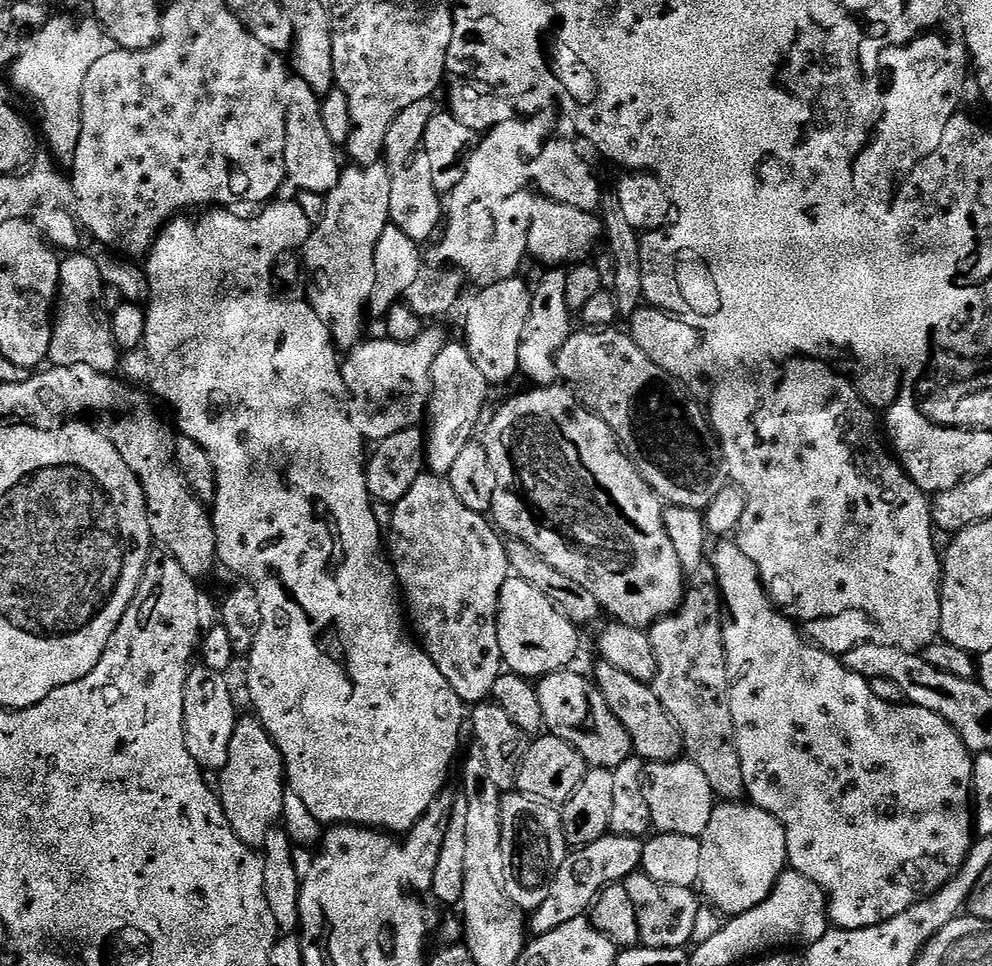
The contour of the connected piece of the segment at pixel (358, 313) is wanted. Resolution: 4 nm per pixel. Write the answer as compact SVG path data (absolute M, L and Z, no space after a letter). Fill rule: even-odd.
M381 162L365 168L348 166L340 173L338 186L326 197L325 214L310 237L316 284L320 287L318 311L333 341L341 349L351 350L365 339L364 308L369 307L374 282L374 250L382 230L390 226L390 186L393 173Z

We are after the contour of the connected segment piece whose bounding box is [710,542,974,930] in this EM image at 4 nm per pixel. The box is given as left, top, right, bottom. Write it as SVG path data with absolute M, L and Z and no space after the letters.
M728 542L717 543L720 545L717 546L716 553L711 553L710 568L712 564L713 570L716 571L717 585L715 584L715 587L722 597L723 607L726 609L722 638L724 639L724 649L726 650L728 676L731 680L728 686L728 696L758 696L758 702L760 702L758 704L758 708L760 708L760 726L762 726L762 720L764 720L764 726L762 726L764 730L774 730L774 728L778 730L778 720L776 718L780 718L780 734L784 734L784 736L792 736L792 734L800 736L802 734L806 738L800 738L800 742L828 748L824 754L830 760L832 768L844 770L844 774L848 776L850 786L852 786L852 798L860 804L860 814L858 814L858 820L856 820L858 822L856 824L856 836L854 836L854 846L852 846L854 850L852 850L852 858L846 856L846 866L840 870L842 874L836 874L838 878L830 878L828 880L830 890L826 890L826 886L821 886L820 889L828 897L830 905L828 919L835 927L845 928L846 930L862 930L870 926L885 924L890 918L902 914L902 910L910 910L910 906L914 906L918 901L932 896L942 886L946 886L946 882L950 882L950 878L954 878L954 874L958 874L960 867L966 862L968 852L971 851L974 843L973 753L968 751L968 747L962 742L960 735L941 716L934 714L930 710L922 710L916 705L907 702L903 704L882 702L882 698L878 698L878 694L874 694L869 680L854 674L850 670L846 670L841 657L831 656L826 650L817 648L815 644L809 642L805 633L801 629L799 632L796 629L799 627L789 617L785 616L783 611L774 607L768 593L764 591L764 583L760 581L760 572L754 566L754 562L750 562L750 558L746 558L746 554L742 554L740 545L735 542L724 543Z

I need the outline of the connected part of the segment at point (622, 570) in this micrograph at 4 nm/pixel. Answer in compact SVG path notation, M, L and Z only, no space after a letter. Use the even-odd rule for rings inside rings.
M536 386L531 389L533 392L524 392L517 400L512 400L492 421L488 424L488 433L482 437L482 443L486 454L490 454L490 466L494 466L496 475L496 489L494 490L494 502L490 513L495 527L499 529L505 537L521 540L530 546L554 570L561 574L566 574L573 582L578 582L594 598L598 598L601 609L608 612L613 621L621 624L629 624L632 628L643 628L645 630L652 627L656 621L664 616L671 616L680 607L686 591L686 575L682 568L682 563L678 560L678 553L674 550L674 543L670 540L664 521L665 505L662 503L655 490L649 486L640 476L635 464L628 459L628 453L624 451L621 443L593 412L588 411L576 398L576 393L564 386Z

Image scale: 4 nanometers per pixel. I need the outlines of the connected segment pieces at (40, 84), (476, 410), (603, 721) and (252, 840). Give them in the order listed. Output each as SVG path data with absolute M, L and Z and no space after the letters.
M53 15L43 28L35 33L36 41L17 56L10 66L10 84L18 93L25 92L36 103L40 111L40 124L44 127L44 136L48 139L47 151L60 166L70 166L78 150L78 138L82 134L82 90L86 74L106 54L117 51L117 45L95 18L75 20L75 15Z
M463 342L445 343L442 354L434 358L432 367L432 393L428 395L426 413L426 468L433 476L447 477L450 466L467 444L473 443L476 423L480 420L480 407L488 400L490 385L478 370L470 350Z
M572 671L539 677L536 693L542 706L544 727L551 735L562 738L562 742L570 742L570 746L582 754L585 765L615 770L633 755L630 734L626 734L626 726L610 714L610 706L606 706L606 698L602 698L595 683Z
M241 715L236 721L234 738L230 738L230 754L226 766L219 769L218 795L224 808L224 817L247 848L263 849L270 830L281 823L284 814L286 773L284 755L270 738L264 723L255 715Z

